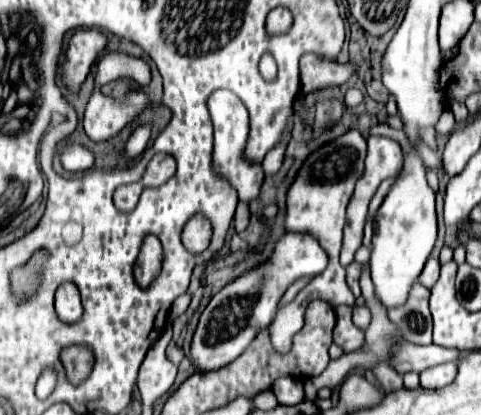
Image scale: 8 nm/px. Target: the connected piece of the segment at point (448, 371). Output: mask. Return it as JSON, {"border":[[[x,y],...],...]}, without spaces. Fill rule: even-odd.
{"border":[[[457,362],[439,364],[439,366],[433,366],[421,372],[421,386],[423,388],[443,388],[451,384],[455,376],[457,376]]]}

